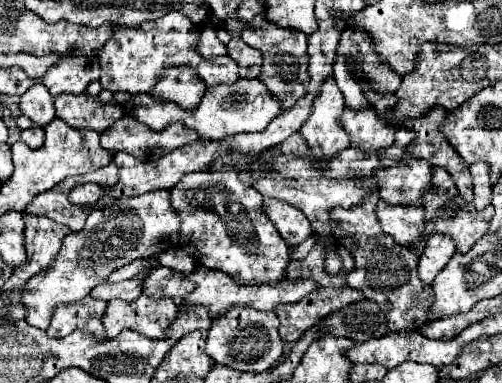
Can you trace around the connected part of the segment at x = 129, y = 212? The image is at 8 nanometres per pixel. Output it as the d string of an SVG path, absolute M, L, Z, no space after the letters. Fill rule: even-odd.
M155 190L135 198L119 198L109 210L93 210L85 222L85 230L65 236L55 262L29 278L23 286L21 304L27 308L25 320L35 328L47 330L57 304L77 302L97 284L105 282L113 270L177 246L179 224L181 218L171 210L167 190Z

